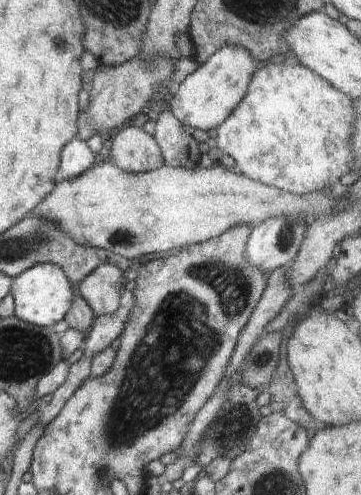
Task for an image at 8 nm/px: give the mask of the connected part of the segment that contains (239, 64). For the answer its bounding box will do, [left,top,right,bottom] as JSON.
[169,45,257,131]

